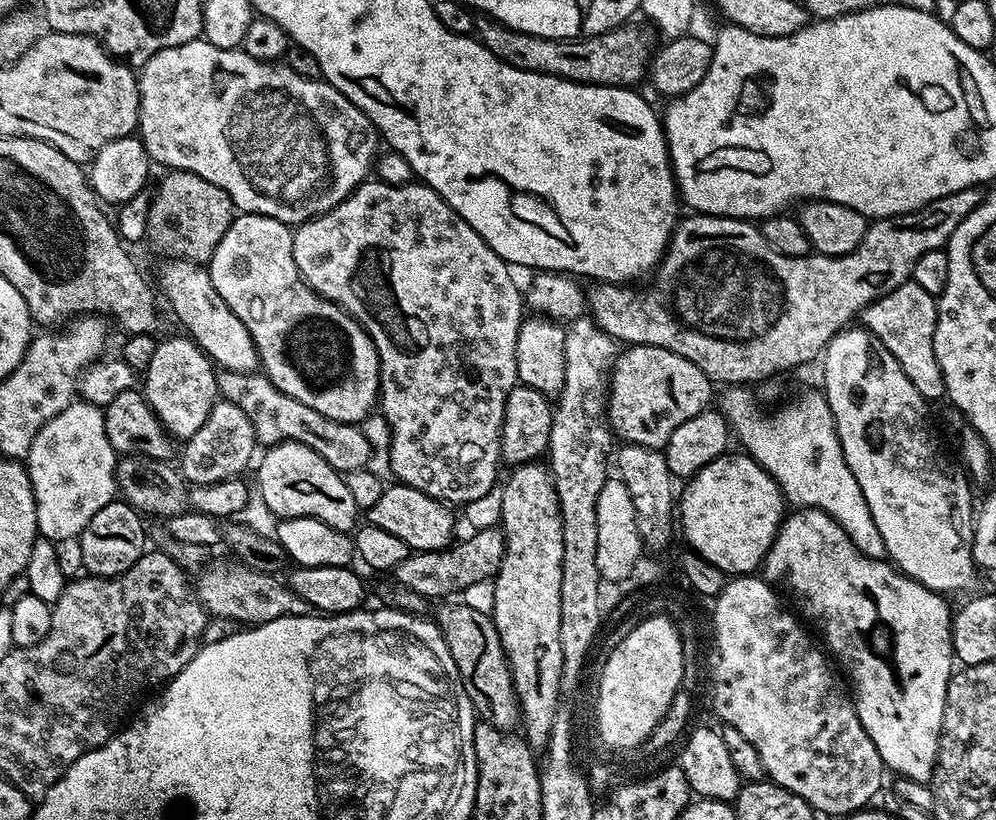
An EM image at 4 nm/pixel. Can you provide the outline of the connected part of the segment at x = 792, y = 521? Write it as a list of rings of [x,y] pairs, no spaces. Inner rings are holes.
[[[797,507],[785,515],[764,559],[762,576],[773,586],[788,588],[789,594],[804,604],[805,614],[816,623],[828,643],[827,651],[834,660],[836,655],[837,662],[848,671],[856,691],[856,713],[866,734],[870,734],[885,769],[892,771],[893,768],[897,777],[931,781],[936,770],[946,690],[954,671],[953,605],[948,605],[941,593],[932,592],[905,576],[887,559],[875,560],[862,554],[862,550],[850,542],[846,530],[817,508]]]

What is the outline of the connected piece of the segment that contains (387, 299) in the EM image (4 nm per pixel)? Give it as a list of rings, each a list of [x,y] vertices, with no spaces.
[[[376,178],[369,179],[359,188],[355,188],[343,202],[334,206],[334,210],[315,216],[312,220],[299,225],[292,233],[292,249],[296,269],[300,271],[302,279],[318,295],[326,297],[339,308],[349,312],[368,331],[378,350],[380,359],[378,412],[384,416],[392,432],[392,441],[389,443],[391,475],[396,475],[393,477],[399,483],[449,506],[472,504],[475,500],[482,499],[492,487],[495,489],[496,471],[502,468],[500,439],[506,398],[518,383],[516,379],[518,330],[526,319],[526,300],[522,295],[522,288],[516,285],[516,280],[512,277],[513,269],[508,261],[501,258],[465,220],[461,220],[460,215],[427,184],[423,182],[385,184]]]

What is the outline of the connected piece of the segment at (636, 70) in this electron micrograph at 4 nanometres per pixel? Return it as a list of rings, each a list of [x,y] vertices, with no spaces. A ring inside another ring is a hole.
[[[481,15],[476,22],[475,35],[481,44],[490,50],[502,63],[514,66],[523,72],[544,72],[548,76],[562,76],[566,80],[579,80],[585,84],[606,84],[609,88],[636,86],[650,72],[650,61],[654,55],[654,44],[644,32],[633,26],[611,28],[597,36],[578,40],[547,40],[516,32],[502,22]]]

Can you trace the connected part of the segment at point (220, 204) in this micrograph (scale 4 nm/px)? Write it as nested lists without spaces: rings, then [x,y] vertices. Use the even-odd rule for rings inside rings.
[[[172,170],[164,175],[168,176],[161,178],[148,201],[147,243],[161,248],[165,257],[207,265],[234,219],[230,194],[206,178],[198,178],[198,174]]]

